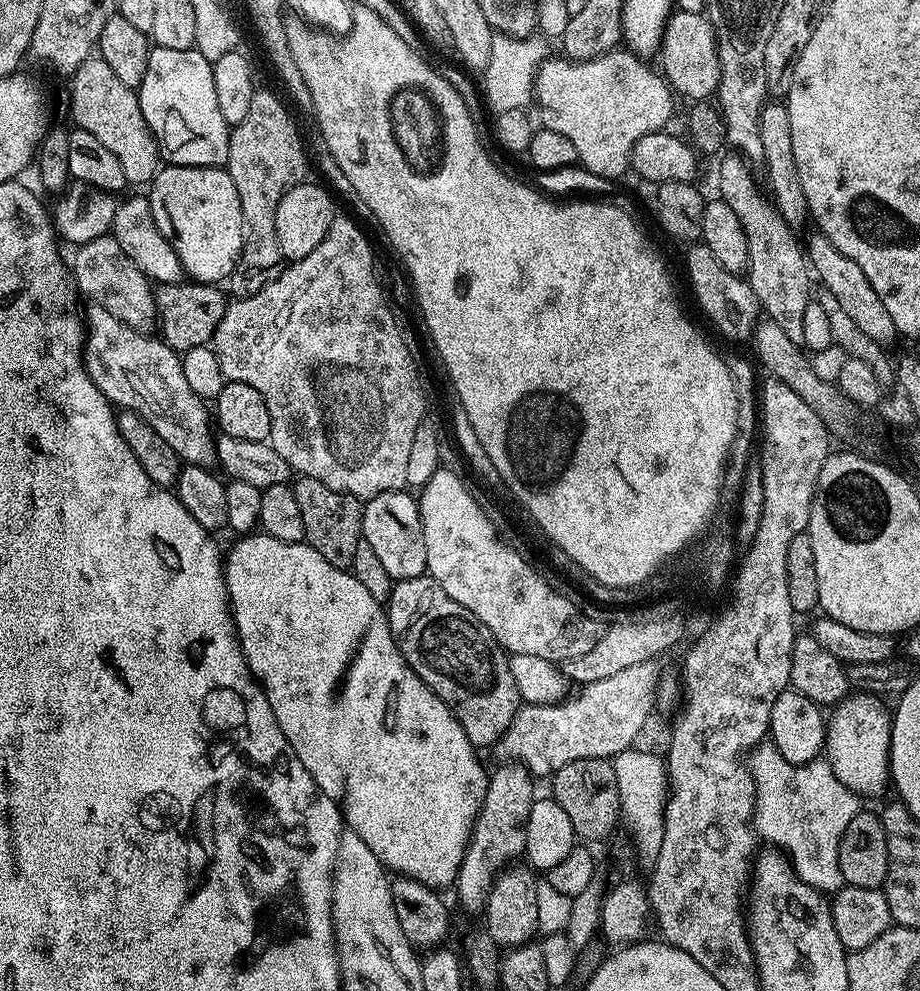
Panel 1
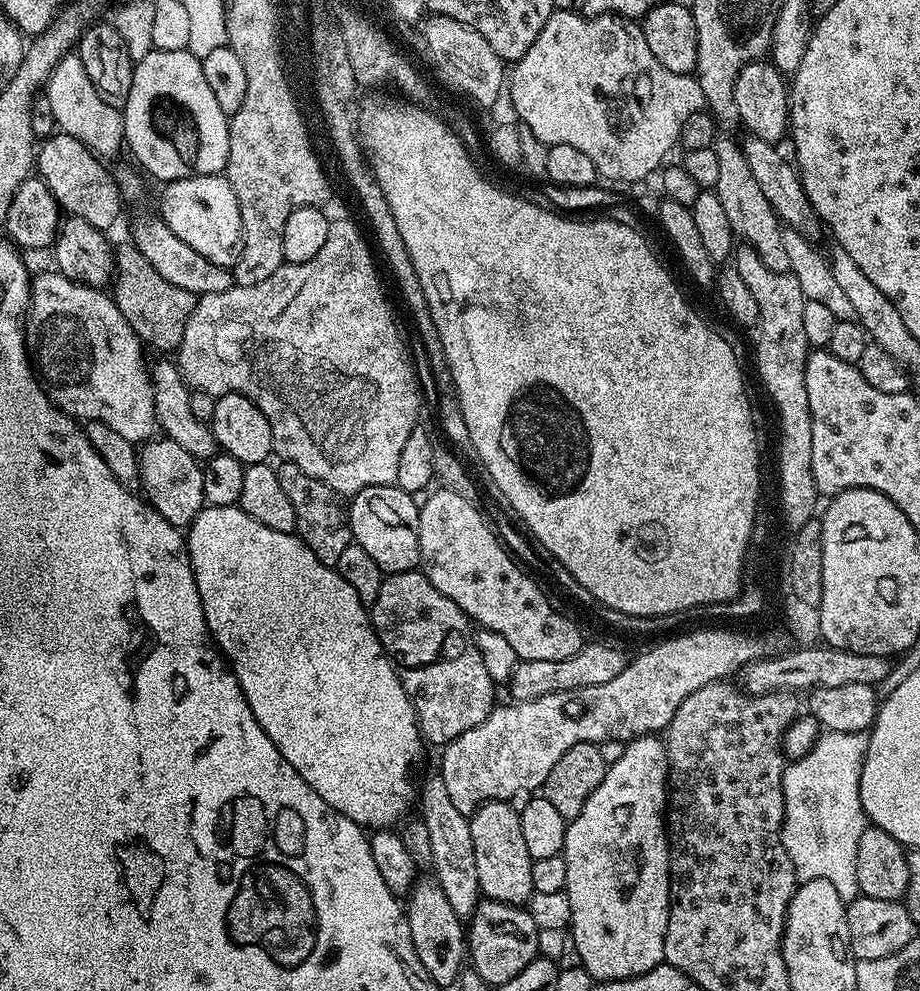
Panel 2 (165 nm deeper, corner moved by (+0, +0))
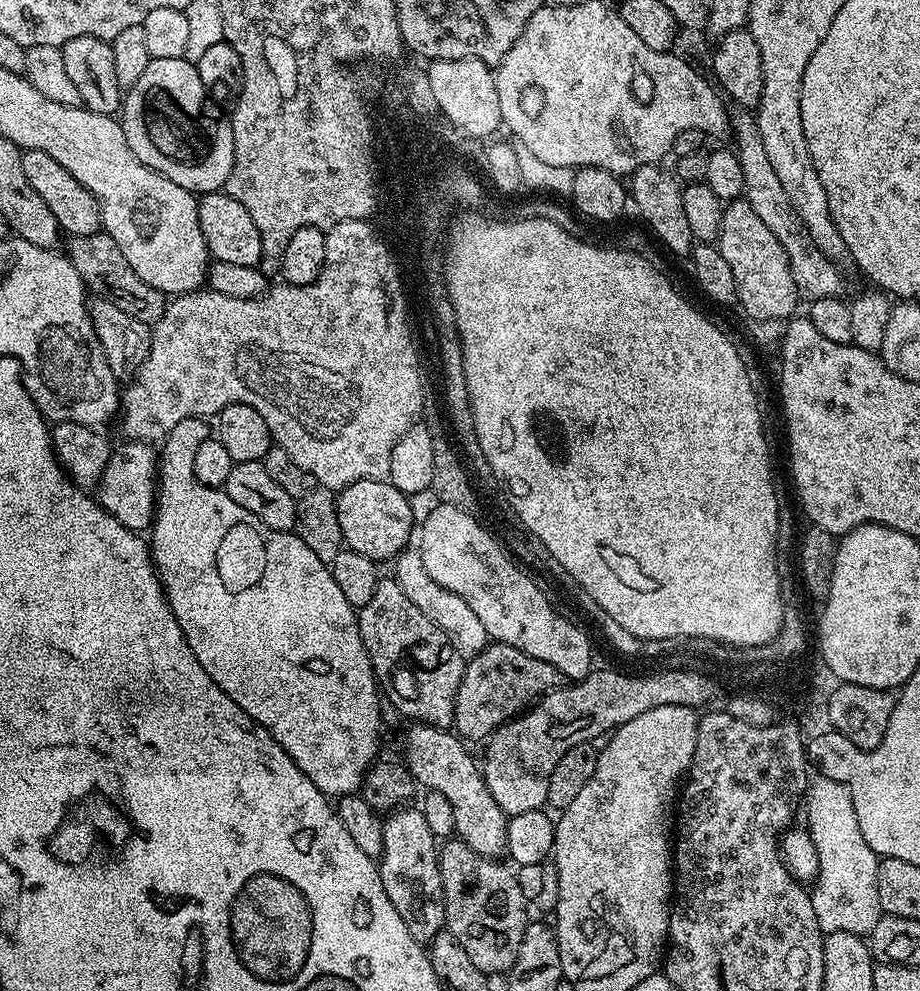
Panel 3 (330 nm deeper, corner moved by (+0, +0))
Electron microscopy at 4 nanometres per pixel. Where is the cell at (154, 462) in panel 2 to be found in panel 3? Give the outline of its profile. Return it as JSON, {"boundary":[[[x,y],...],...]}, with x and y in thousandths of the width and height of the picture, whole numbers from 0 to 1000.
{"boundary":[[[136,443],[135,448],[126,448],[122,453],[120,466],[115,468],[115,474],[111,478],[108,488],[103,489],[102,501],[110,513],[127,525],[133,531],[137,531],[142,537],[160,538],[167,528],[170,519],[170,503],[172,499],[172,456],[164,447],[155,444]]]}

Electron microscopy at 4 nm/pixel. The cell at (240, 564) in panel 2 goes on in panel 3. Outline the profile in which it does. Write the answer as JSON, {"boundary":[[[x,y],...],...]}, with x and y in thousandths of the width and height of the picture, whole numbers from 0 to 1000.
{"boundary":[[[202,422],[202,426],[193,426],[189,434],[178,441],[176,455],[172,460],[172,499],[170,503],[170,519],[167,528],[163,534],[163,552],[165,563],[170,566],[170,578],[174,581],[174,589],[178,593],[178,601],[183,604],[185,616],[189,624],[193,624],[193,632],[198,632],[198,640],[204,645],[207,656],[211,656],[211,664],[233,684],[236,692],[247,700],[267,721],[273,723],[290,735],[292,741],[320,765],[322,772],[350,797],[358,805],[382,803],[390,800],[391,792],[396,789],[396,783],[400,780],[400,772],[410,766],[409,758],[413,755],[413,706],[415,710],[415,695],[409,685],[409,677],[404,675],[404,665],[400,662],[398,652],[393,648],[391,639],[391,627],[388,615],[376,607],[372,600],[372,594],[367,587],[363,587],[363,579],[360,572],[348,566],[346,559],[328,547],[328,543],[317,537],[303,537],[293,535],[272,515],[263,515],[254,503],[245,498],[242,492],[229,492],[215,482],[211,482],[211,457],[215,450],[220,450],[222,444],[227,443],[228,436],[223,425],[218,422]]]}

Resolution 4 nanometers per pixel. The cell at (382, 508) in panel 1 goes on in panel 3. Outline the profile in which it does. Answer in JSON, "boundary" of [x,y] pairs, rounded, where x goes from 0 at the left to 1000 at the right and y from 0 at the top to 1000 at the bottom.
{"boundary":[[[421,483],[390,484],[368,493],[365,503],[367,531],[372,531],[374,548],[389,559],[410,567],[425,566],[445,552],[443,544],[449,544],[449,506],[434,496]]]}

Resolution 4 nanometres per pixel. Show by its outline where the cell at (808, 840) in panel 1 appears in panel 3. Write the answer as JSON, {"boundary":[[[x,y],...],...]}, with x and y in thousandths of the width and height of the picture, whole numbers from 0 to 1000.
{"boundary":[[[907,785],[884,786],[876,796],[872,819],[878,822],[876,839],[889,860],[889,882],[885,885],[880,903],[885,922],[889,922],[891,939],[923,940],[942,947],[959,923],[954,910],[954,874],[952,860],[946,858],[928,821],[928,805],[922,792]]]}

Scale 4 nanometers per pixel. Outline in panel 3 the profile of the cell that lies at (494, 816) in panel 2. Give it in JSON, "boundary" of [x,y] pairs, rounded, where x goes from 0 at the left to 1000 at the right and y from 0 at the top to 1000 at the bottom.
{"boundary":[[[449,730],[447,734],[439,743],[437,767],[452,786],[453,792],[466,799],[480,801],[480,805],[489,809],[495,843],[503,852],[511,854],[511,858],[525,864],[547,865],[550,860],[548,843],[552,837],[553,824],[537,809],[537,801],[533,801],[528,793],[518,764],[516,767],[509,760],[510,752],[495,738],[485,735],[454,730]]]}

